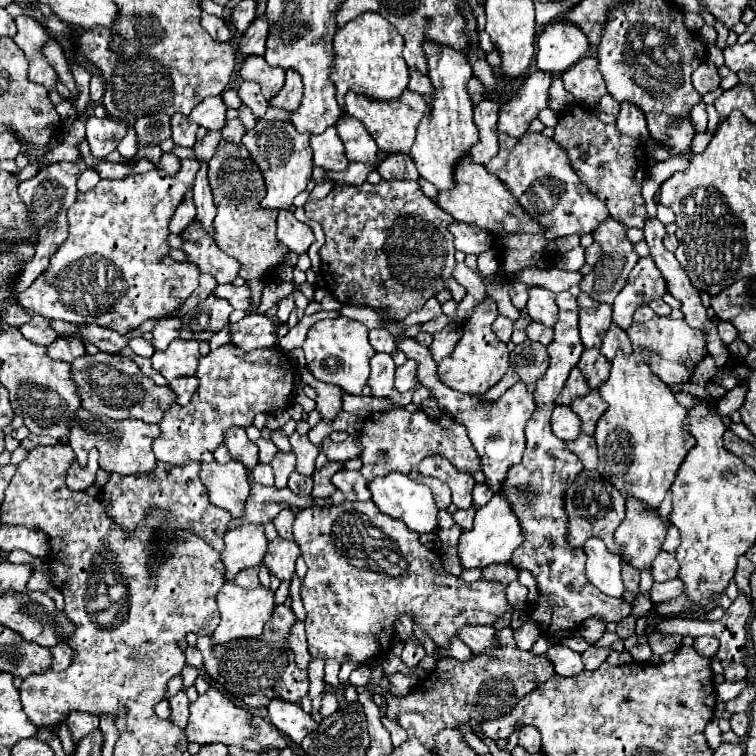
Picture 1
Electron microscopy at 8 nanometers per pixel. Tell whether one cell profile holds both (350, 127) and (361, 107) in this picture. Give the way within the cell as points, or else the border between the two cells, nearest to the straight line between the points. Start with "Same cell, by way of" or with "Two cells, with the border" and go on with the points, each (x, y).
Two cells, with the border (345, 114), (357, 118), (366, 126), (367, 131), (378, 145), (379, 151)

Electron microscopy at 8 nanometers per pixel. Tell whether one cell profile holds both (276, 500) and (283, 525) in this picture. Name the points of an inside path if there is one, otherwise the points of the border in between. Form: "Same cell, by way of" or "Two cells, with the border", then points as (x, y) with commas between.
Two cells, with the border (273, 522), (274, 518), (276, 518), (276, 516), (282, 510), (285, 510), (286, 508), (292, 509)

